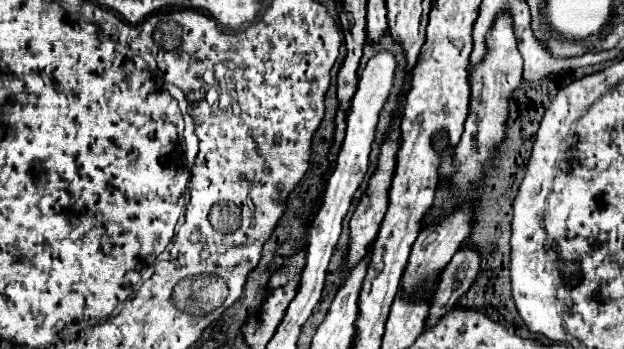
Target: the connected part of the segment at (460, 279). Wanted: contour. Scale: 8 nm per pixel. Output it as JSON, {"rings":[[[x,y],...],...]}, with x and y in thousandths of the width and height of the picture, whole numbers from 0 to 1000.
{"rings":[[[740,711],[728,728],[721,756],[715,762],[715,779],[708,779],[708,802],[702,814],[696,854],[689,860],[683,940],[699,934],[702,917],[728,883],[731,860],[750,837],[766,785],[766,768],[769,768],[769,728],[763,716]]]}

